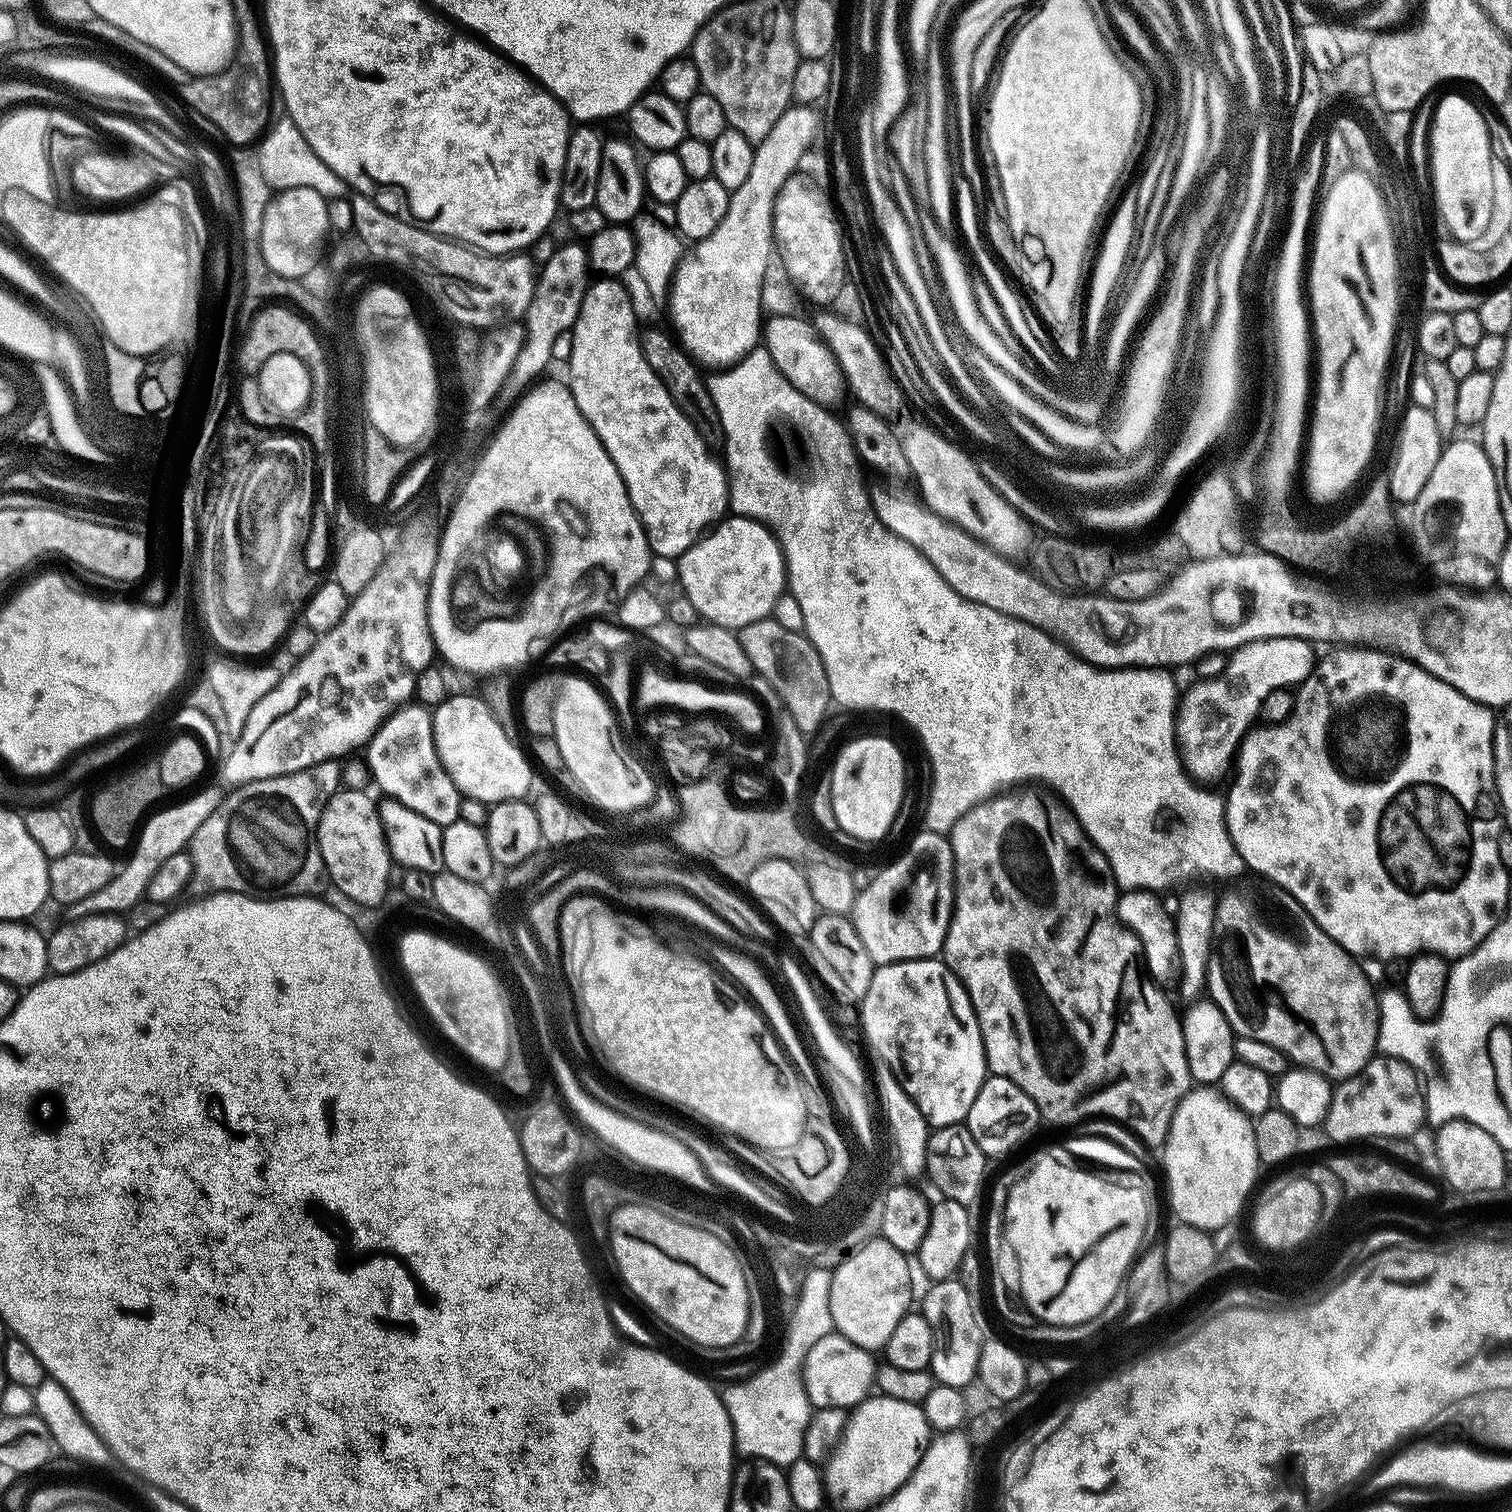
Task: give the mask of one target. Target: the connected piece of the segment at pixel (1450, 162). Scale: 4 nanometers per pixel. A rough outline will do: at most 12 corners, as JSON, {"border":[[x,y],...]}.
{"border":[[1441,95],[1430,191],[1452,232],[1488,224],[1494,141],[1467,95]]}

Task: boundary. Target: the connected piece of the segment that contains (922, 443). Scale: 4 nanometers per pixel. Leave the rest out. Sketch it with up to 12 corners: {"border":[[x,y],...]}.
{"border":[[935,427],[902,440],[922,503],[998,556],[1033,529]]}

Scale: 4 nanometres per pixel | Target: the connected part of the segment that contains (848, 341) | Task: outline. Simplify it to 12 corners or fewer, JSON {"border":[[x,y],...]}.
{"border":[[828,314],[818,332],[847,389],[891,417],[905,403],[868,329]]}

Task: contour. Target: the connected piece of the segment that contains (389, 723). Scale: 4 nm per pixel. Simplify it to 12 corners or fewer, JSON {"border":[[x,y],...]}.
{"border":[[398,708],[368,741],[385,797],[441,828],[462,797],[429,709]]}

